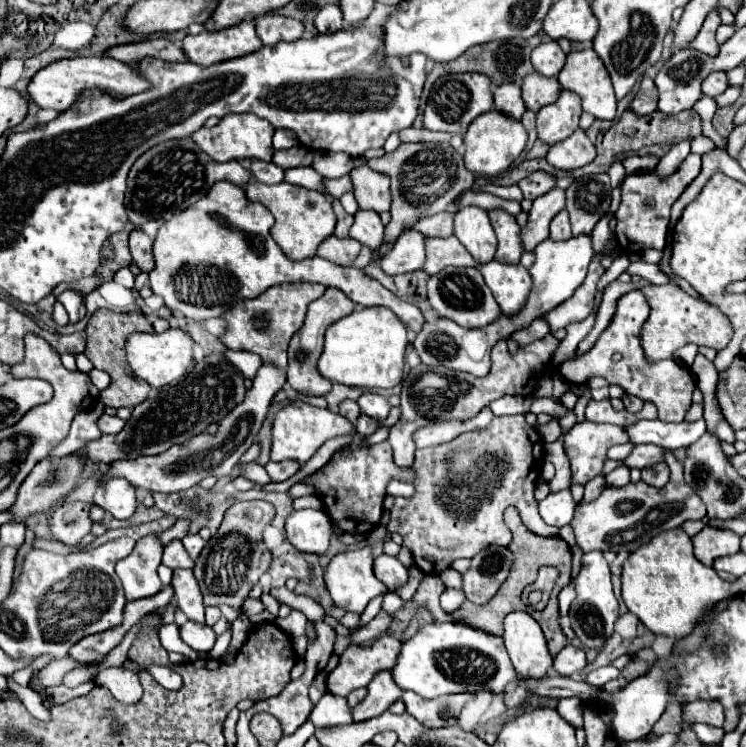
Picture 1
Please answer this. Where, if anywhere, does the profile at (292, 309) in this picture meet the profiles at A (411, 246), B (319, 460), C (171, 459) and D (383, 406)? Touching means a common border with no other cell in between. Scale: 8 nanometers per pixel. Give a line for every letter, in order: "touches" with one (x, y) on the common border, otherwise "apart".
A: apart
B: apart
C: touches (274, 364)
D: apart

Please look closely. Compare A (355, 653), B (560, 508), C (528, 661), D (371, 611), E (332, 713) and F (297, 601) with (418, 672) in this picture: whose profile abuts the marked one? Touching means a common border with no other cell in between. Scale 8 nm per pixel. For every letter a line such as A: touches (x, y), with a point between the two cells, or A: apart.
A: touches (396, 656)
B: apart
C: touches (510, 660)
D: apart
E: apart
F: apart

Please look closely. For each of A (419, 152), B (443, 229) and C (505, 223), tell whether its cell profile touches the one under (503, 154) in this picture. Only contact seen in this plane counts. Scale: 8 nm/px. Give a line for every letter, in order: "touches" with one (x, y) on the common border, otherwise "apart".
A: touches (467, 168)
B: apart
C: apart

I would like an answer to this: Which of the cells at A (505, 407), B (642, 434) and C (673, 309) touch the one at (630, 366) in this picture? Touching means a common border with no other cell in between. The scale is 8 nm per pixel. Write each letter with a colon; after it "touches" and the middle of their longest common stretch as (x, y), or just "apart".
A: apart
B: touches (669, 421)
C: touches (641, 329)

